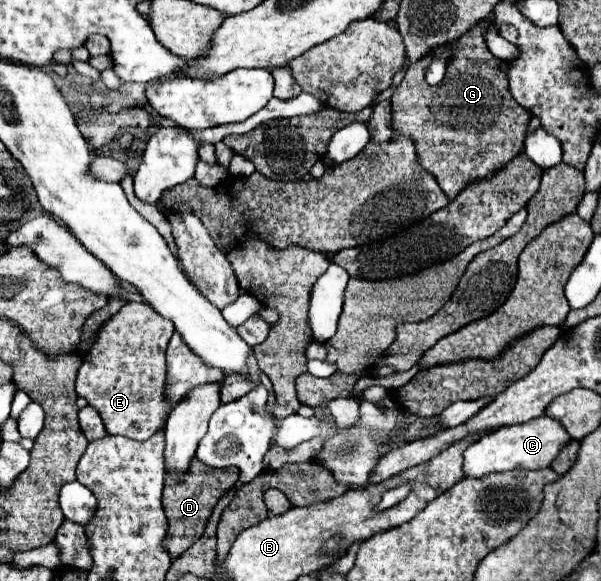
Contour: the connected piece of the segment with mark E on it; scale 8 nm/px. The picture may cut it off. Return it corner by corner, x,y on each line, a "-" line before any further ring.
126,303
120,313
116,313
112,319
104,323
104,327
98,331
98,337
94,341
94,347
90,353
82,355
84,363
78,371
76,379
76,391
80,397
86,397
88,405
98,409
106,431
110,435
124,435
130,439
146,441
156,431
160,431
168,419
168,401
164,395
166,385
166,347
174,333
172,321
160,317
150,305
146,303

